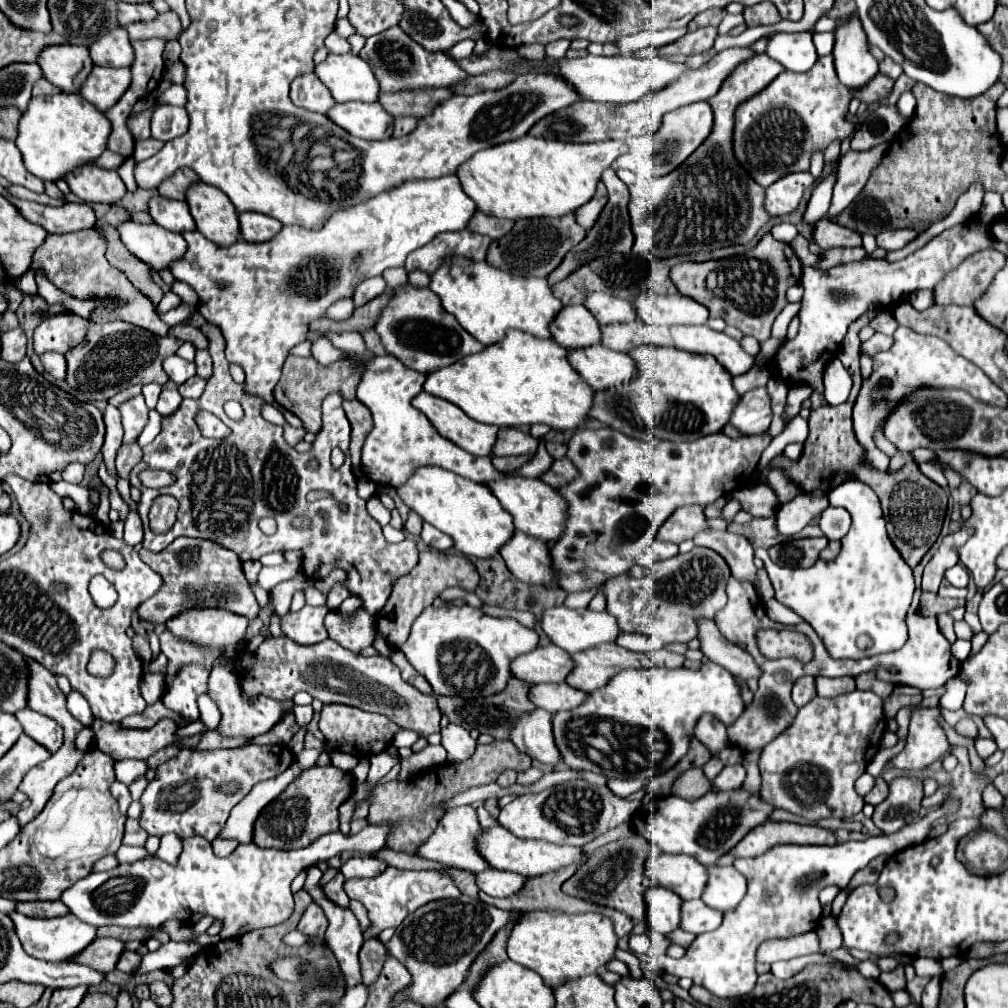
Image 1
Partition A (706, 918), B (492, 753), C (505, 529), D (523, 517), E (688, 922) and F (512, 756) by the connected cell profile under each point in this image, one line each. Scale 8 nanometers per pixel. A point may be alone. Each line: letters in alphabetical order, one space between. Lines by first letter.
A E
B F
C
D

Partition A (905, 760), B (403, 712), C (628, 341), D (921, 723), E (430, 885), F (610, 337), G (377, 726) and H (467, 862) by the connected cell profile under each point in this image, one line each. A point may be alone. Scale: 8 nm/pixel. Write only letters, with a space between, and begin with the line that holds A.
A D
B
C F
E
G
H

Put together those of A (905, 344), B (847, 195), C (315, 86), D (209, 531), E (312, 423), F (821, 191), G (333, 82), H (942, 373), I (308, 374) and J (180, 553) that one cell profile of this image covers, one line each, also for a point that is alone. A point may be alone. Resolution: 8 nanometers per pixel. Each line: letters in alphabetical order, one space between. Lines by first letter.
A H
B
C
D
E I
F
G
J

